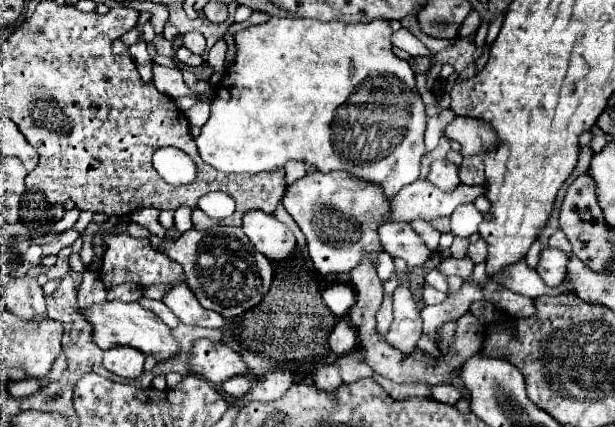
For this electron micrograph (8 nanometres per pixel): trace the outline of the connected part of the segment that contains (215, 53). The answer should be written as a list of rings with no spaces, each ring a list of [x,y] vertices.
[[[218,38],[218,42],[208,50],[208,64],[214,68],[214,72],[222,72],[226,60],[226,42],[224,38]]]

